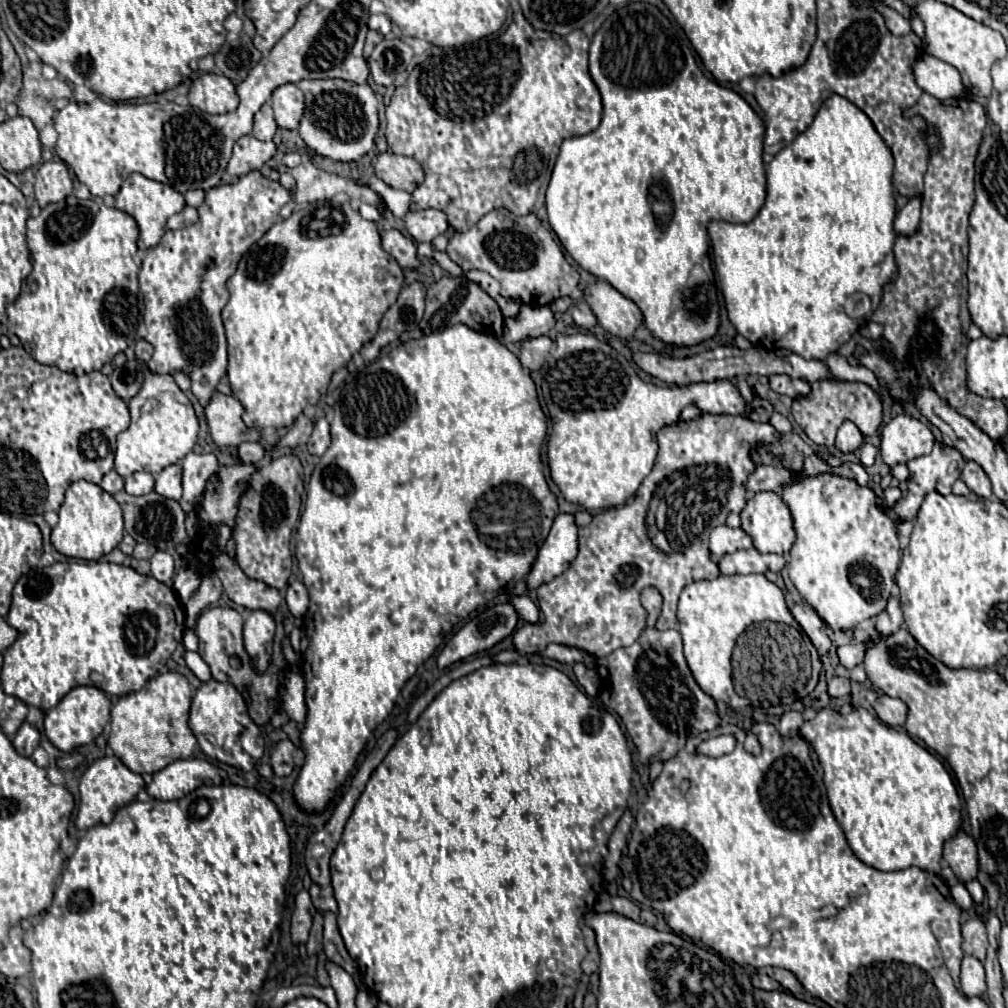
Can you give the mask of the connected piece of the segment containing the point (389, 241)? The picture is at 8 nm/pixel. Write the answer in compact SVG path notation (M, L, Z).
M392 229L382 235L382 247L388 251L402 269L420 269L422 263L416 255L416 243L412 239L406 239L400 231Z

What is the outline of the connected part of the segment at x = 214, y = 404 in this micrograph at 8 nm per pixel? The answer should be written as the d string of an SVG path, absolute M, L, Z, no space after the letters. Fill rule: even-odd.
M216 393L204 407L204 413L218 447L238 447L244 441L260 441L260 431L244 425L242 403L236 397Z

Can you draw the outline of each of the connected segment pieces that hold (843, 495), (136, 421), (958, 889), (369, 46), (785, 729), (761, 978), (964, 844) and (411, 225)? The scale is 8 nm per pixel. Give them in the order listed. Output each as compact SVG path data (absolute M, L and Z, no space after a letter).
M826 473L804 481L794 479L782 487L782 499L790 507L796 531L788 575L806 603L832 631L856 629L864 619L882 613L892 595L900 547L896 525L876 505L874 491Z
M148 373L144 387L136 397L128 403L132 423L126 431L118 435L116 447L116 461L114 471L120 477L128 477L130 473L148 471L152 475L160 473L166 465L176 465L192 451L198 439L198 417L190 399L180 391L174 383L172 375L158 375Z
M957 883L950 888L950 891L952 898L961 910L968 910L974 906L973 899L964 884Z
M370 29L370 31L368 31L368 37L366 37L366 45L364 45L364 55L368 57L368 55L372 53L372 49L374 49L382 39L384 39L384 35L382 35L382 33L378 33L378 31Z
M788 711L788 713L782 715L782 719L780 719L780 723L778 723L778 731L782 733L782 737L794 737L794 735L798 735L802 723L804 723L802 713L798 713L798 711Z
M758 973L752 975L752 985L754 985L756 989L764 989L764 991L776 991L776 989L780 989L778 981L774 981L774 979L768 977L768 975L758 975Z
M958 831L952 839L944 845L944 859L950 869L956 873L958 879L968 881L978 875L978 861L976 861L976 843L972 835L966 831Z
M424 209L424 211L408 211L404 217L404 225L408 233L418 241L430 243L434 237L446 233L448 219L442 211L436 209Z

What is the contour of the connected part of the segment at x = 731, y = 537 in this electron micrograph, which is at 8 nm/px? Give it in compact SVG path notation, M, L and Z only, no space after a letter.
M720 525L710 533L710 553L726 555L736 553L740 549L750 549L752 539L742 529L730 529L728 525Z

